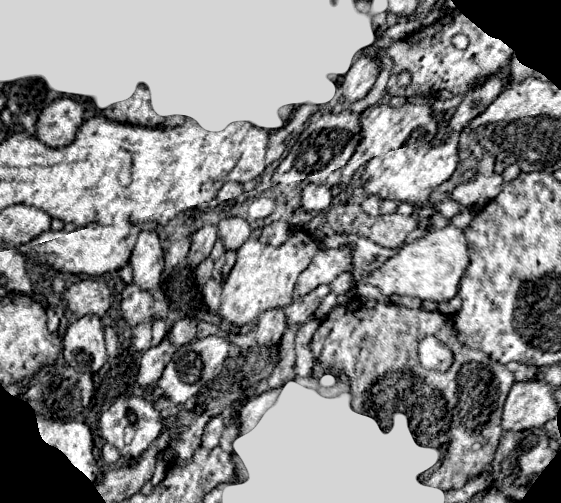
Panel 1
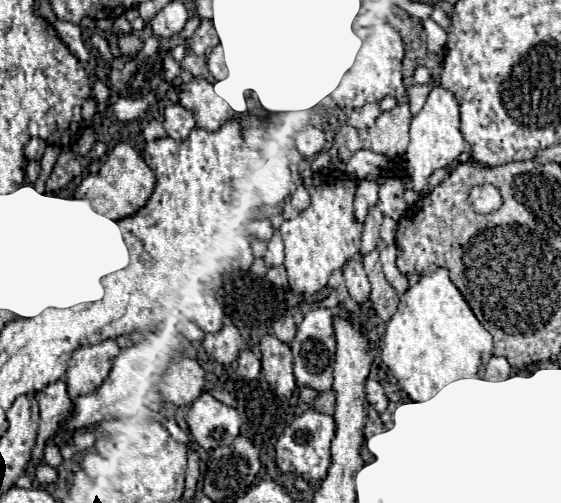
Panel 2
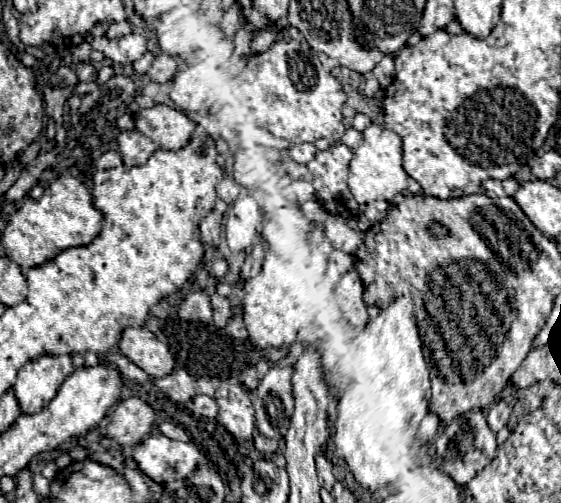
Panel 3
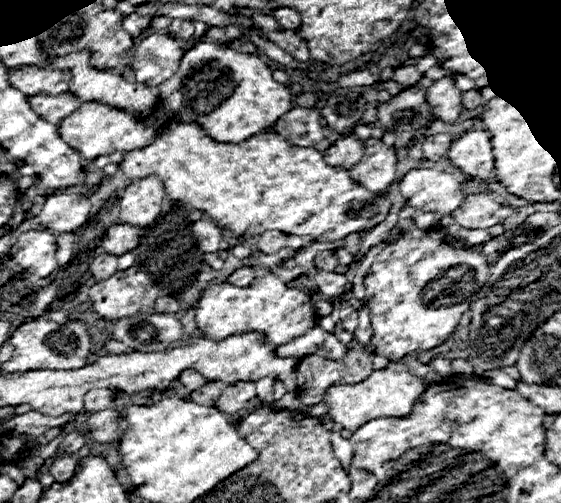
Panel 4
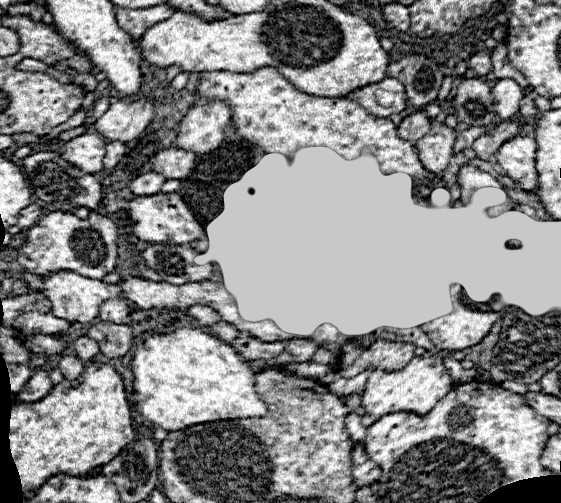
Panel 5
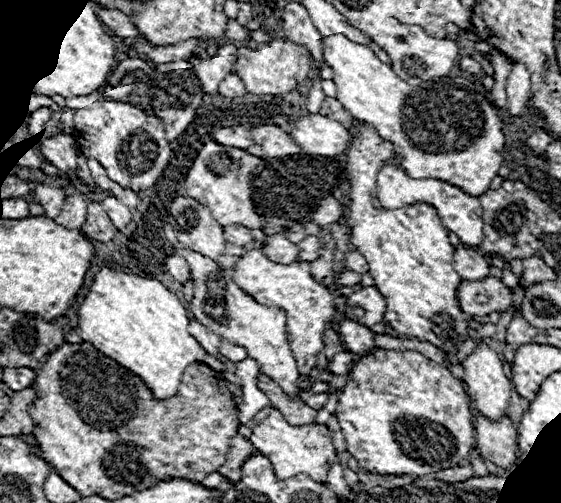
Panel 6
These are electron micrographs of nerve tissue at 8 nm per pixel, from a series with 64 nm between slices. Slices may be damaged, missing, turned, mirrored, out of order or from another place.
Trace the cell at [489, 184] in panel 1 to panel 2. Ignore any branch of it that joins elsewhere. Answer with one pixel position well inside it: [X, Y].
[436, 37]

